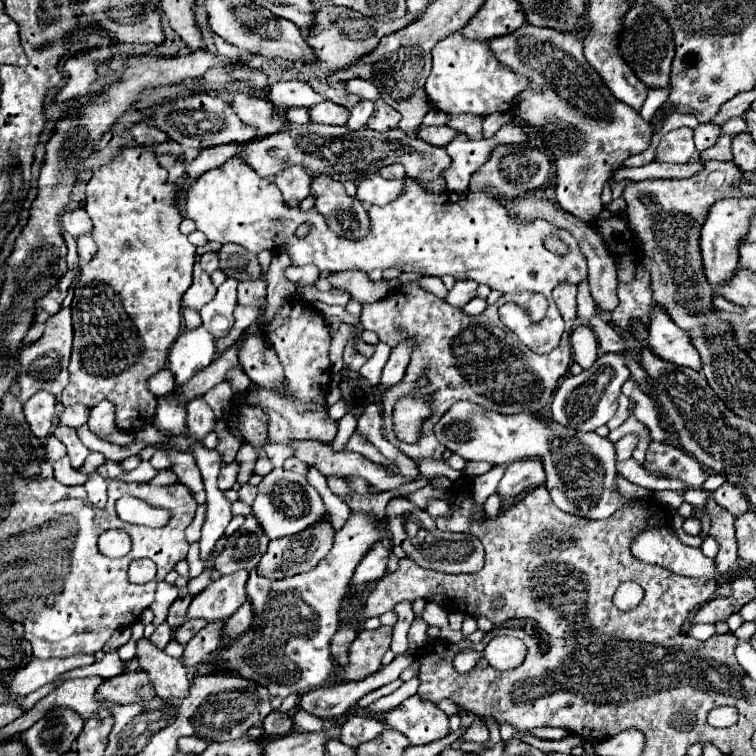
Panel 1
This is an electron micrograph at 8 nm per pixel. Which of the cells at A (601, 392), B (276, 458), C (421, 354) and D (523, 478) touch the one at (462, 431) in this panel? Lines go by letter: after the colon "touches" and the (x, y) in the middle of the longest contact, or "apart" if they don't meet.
A: touches (572, 428)
B: apart
C: touches (447, 410)
D: touches (529, 457)

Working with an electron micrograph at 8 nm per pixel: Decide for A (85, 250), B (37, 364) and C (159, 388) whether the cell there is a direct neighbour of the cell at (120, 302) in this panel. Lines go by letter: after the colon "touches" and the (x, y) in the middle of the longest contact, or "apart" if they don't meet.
A: touches (96, 250)
B: touches (70, 353)
C: touches (149, 378)

